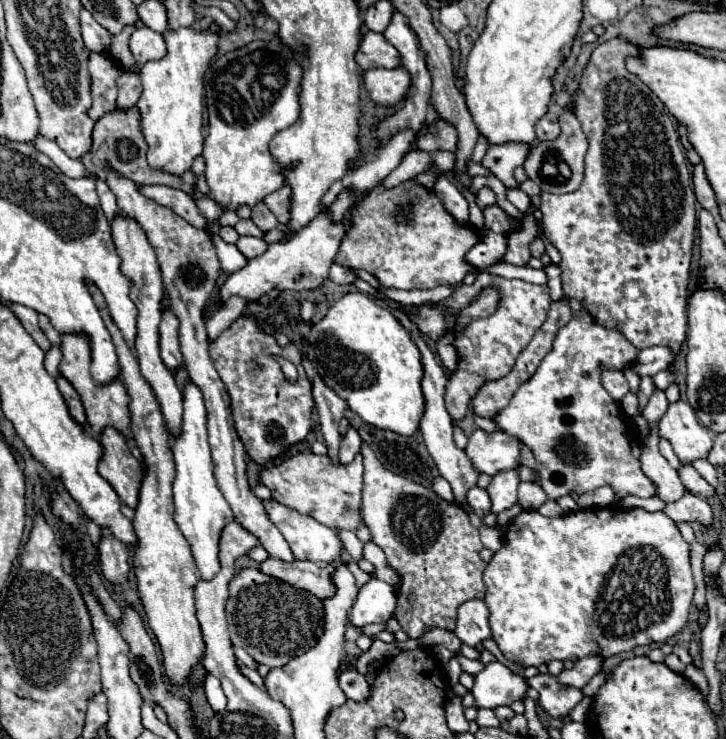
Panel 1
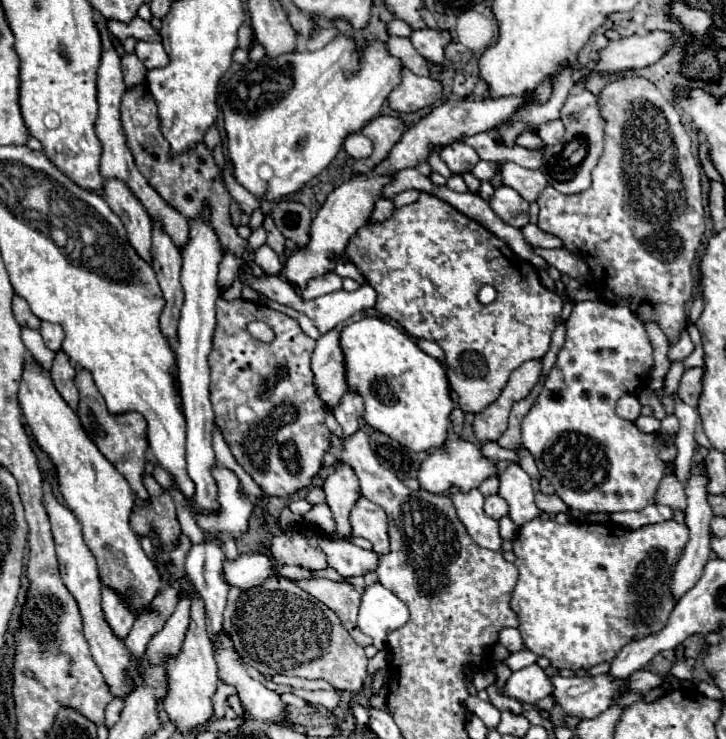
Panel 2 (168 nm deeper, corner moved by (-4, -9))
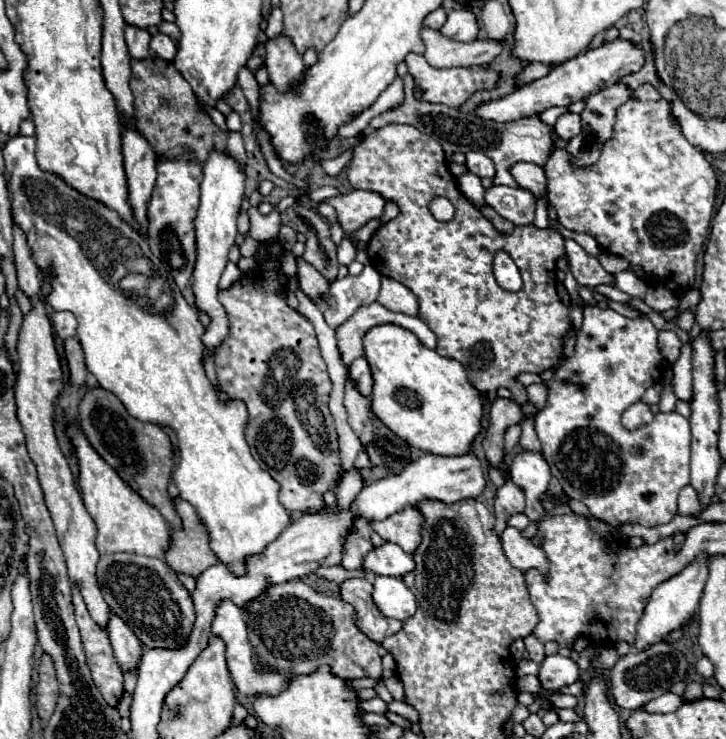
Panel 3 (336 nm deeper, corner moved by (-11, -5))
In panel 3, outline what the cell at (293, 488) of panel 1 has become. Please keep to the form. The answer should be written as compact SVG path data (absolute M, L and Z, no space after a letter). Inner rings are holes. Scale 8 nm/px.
M404 508L404 512L396 512L384 520L372 520L370 528L386 542L394 542L412 554L420 544L420 524L422 514L416 508Z

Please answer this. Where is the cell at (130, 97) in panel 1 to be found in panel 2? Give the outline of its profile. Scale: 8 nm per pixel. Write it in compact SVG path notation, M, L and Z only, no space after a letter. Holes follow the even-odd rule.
M125 54L121 58L121 68L123 68L127 88L131 88L133 84L141 84L145 80L147 68L141 64L141 60L135 54Z

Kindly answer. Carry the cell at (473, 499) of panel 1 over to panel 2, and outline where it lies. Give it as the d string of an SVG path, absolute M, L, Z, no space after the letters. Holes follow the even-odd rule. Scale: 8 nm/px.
M495 494L495 496L487 496L487 498L485 498L485 514L487 514L487 516L499 520L499 518L503 518L507 512L509 512L509 504L507 504L501 496Z

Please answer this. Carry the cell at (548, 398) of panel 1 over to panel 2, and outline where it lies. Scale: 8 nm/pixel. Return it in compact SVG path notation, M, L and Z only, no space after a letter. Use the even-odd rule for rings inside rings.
M629 300L617 304L617 306L609 306L605 302L577 302L573 304L573 312L565 324L567 328L567 336L565 336L565 346L561 348L561 352L557 354L557 364L553 366L551 374L545 380L545 386L537 398L537 402L533 404L531 412L523 418L521 422L521 442L523 446L535 456L537 468L541 472L541 476L545 476L553 486L555 486L555 494L567 502L573 510L581 510L581 512L605 512L605 514L615 514L615 512L641 512L645 506L655 504L655 494L657 488L661 484L661 480L669 474L675 474L675 456L677 456L677 448L675 448L675 434L663 434L663 432L653 432L653 434L645 434L641 432L635 424L621 420L615 414L615 404L621 396L625 394L639 394L641 388L645 388L645 380L649 380L649 372L653 366L653 348L651 342L647 338L647 332L643 328L643 324L635 318L635 314L629 308Z

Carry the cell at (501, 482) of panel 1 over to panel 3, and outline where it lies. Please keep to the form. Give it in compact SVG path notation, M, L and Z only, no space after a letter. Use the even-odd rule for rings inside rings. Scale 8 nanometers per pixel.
M526 450L516 454L516 458L512 460L512 466L510 466L510 478L518 488L522 488L522 492L526 496L524 514L532 522L540 520L540 516L544 516L540 496L542 496L542 492L546 492L548 482L550 482L550 468L548 468L546 460L542 458L542 454L534 454L534 452L526 452Z

